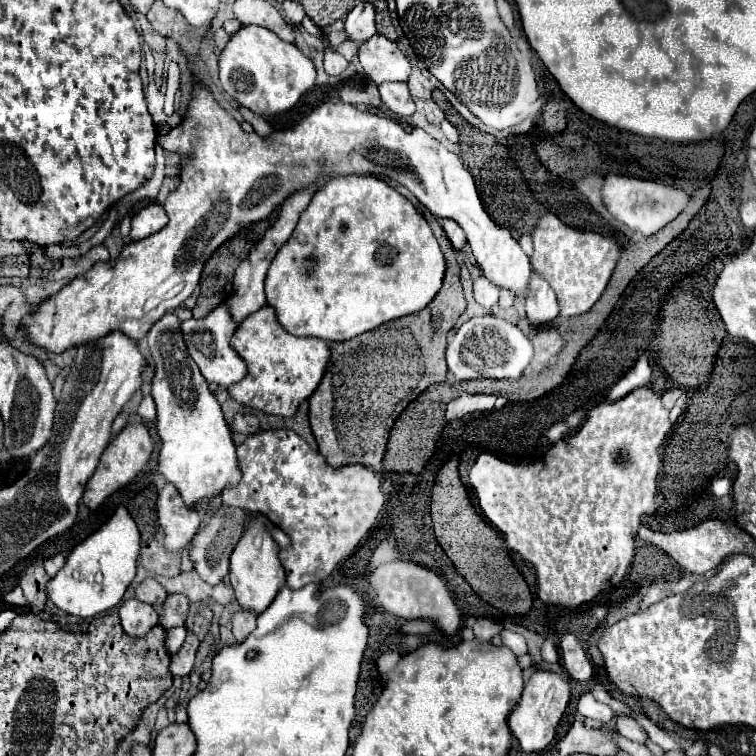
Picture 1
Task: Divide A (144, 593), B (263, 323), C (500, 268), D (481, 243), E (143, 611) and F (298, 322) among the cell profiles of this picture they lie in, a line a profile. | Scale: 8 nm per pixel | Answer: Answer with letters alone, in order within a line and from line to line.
A
B
C D
E
F

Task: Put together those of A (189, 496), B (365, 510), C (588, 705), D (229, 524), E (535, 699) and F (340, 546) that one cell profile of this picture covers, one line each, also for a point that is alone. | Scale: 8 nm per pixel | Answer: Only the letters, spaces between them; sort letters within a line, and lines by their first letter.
A
B F
C
D
E

